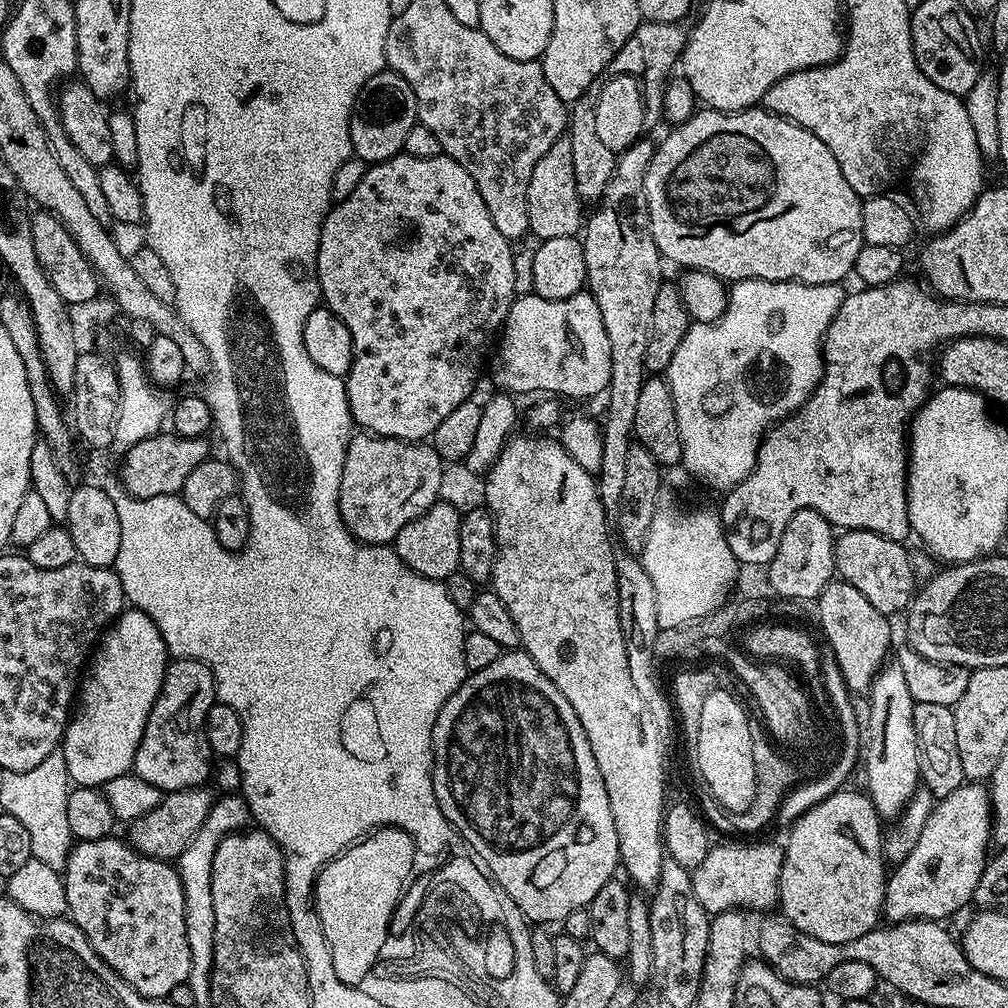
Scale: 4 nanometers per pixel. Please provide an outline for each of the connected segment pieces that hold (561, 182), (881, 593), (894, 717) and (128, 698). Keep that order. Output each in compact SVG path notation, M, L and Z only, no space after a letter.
M567 134L560 136L542 158L538 158L538 166L534 166L534 174L530 174L528 187L528 230L537 241L550 238L566 238L577 235L581 231L583 212L582 201L578 194L578 186L574 180L574 150L570 148Z
M853 528L841 531L836 538L836 571L839 579L850 582L859 592L866 597L883 616L895 617L895 612L900 612L908 603L913 603L918 592L916 584L917 569L914 567L913 557L908 557L905 545L899 540L891 540L885 536L879 536L866 530L854 530Z
M895 662L885 663L874 678L866 703L866 755L862 760L862 772L864 768L864 776L868 779L866 795L872 799L874 810L879 814L881 821L896 822L904 813L905 806L912 800L912 795L922 784L918 734L914 730L916 701L913 700L910 689L906 687L902 666Z
M129 607L112 621L107 631L103 633L102 643L95 649L87 665L86 675L78 688L74 715L69 719L68 728L64 731L62 751L68 779L73 785L99 789L114 778L127 776L133 771L136 751L142 742L150 710L162 690L164 672L169 663L168 647L165 646L156 624L145 612Z

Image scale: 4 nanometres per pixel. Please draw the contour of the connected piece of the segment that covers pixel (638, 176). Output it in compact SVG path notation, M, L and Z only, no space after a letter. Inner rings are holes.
M636 140L627 145L624 151L620 153L616 158L616 169L614 174L610 178L610 182L606 186L606 190L602 194L602 198L595 205L596 208L587 217L586 223L582 228L582 239L584 242L584 257L586 258L586 274L588 279L586 281L587 291L592 293L594 302L598 302L598 310L602 310L602 326L604 327L604 340L606 341L606 351L610 358L610 382L606 389L606 397L608 396L608 417L603 417L602 431L604 434L604 441L602 442L602 462L600 463L599 472L595 473L594 479L596 481L596 489L600 495L600 501L604 504L604 511L609 514L619 513L620 503L622 502L622 489L626 482L626 458L630 458L630 450L634 443L634 414L638 407L638 394L642 394L642 386L646 379L646 369L644 366L644 359L646 358L646 346L648 345L648 339L652 333L652 315L654 314L654 297L658 295L662 283L662 277L660 277L660 264L662 265L662 257L658 246L654 242L652 237L652 231L650 230L650 214L648 213L648 203L646 202L646 190L644 189L644 183L646 182L646 170L650 166L650 162L654 158L656 153L656 144L653 141L648 140Z

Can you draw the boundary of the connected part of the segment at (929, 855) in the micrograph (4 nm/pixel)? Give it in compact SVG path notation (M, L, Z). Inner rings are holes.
M966 782L954 794L941 796L935 801L926 826L922 826L922 834L911 854L897 865L887 877L884 886L885 921L901 924L904 920L947 921L947 916L963 910L967 904L973 903L972 895L982 878L984 865L990 859L988 844L992 840L992 797L989 789L980 782Z

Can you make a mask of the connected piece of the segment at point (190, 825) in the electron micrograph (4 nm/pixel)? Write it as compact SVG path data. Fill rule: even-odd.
M201 786L182 789L180 792L169 792L161 799L161 802L150 814L142 814L142 818L131 821L127 825L127 843L131 844L136 851L143 856L149 856L155 860L167 860L176 862L181 859L186 846L198 830L201 829L207 815L213 805L214 796L207 792L208 788Z

